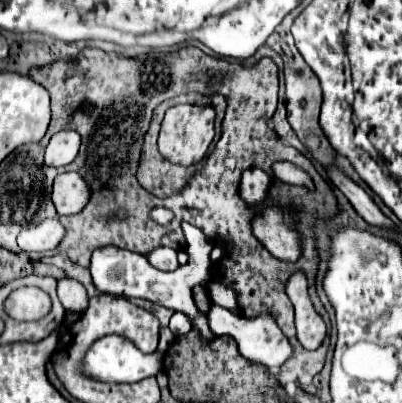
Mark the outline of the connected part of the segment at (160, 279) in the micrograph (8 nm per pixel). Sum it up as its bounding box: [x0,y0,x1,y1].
[91,224,215,340]

